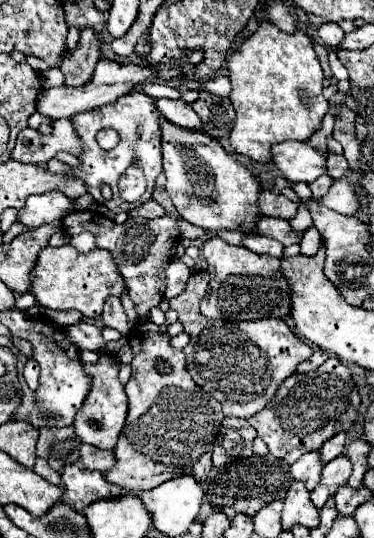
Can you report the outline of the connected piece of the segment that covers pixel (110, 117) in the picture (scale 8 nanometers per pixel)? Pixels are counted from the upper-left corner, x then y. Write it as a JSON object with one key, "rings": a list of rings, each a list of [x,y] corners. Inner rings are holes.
{"rings":[[[132,91],[126,97],[120,97],[118,101],[114,101],[112,105],[104,105],[104,109],[92,109],[92,113],[78,113],[76,117],[72,117],[72,121],[76,121],[76,131],[80,133],[80,139],[84,141],[84,153],[80,157],[82,165],[80,167],[72,167],[72,175],[80,177],[82,181],[86,181],[88,185],[88,193],[104,207],[108,207],[114,213],[122,213],[122,211],[132,211],[138,209],[140,205],[144,205],[148,199],[152,199],[152,191],[154,191],[154,181],[156,177],[162,173],[162,151],[160,151],[160,127],[158,127],[158,109],[152,101],[152,97],[140,93],[140,91]],[[100,129],[114,129],[120,135],[120,143],[118,147],[104,151],[98,147],[96,143],[96,133]],[[138,163],[144,169],[148,187],[146,193],[136,201],[136,203],[128,203],[118,195],[118,179],[120,175],[130,167]],[[102,185],[110,185],[114,197],[110,201],[106,201],[100,193]]]}

